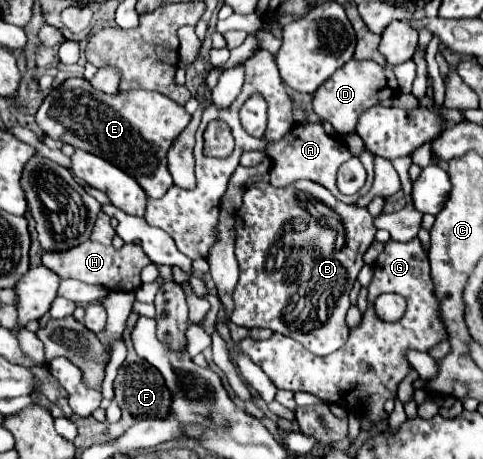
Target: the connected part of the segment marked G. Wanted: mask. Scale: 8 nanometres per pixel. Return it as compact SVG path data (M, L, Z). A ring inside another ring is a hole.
M419 239L409 243L387 241L385 251L375 263L375 275L369 285L369 307L361 325L351 331L345 347L326 357L319 357L301 347L301 343L287 341L285 335L273 333L265 341L247 337L241 341L241 349L269 375L277 389L305 391L317 395L323 401L349 409L363 409L369 403L369 411L363 413L361 421L361 427L367 429L371 423L387 417L383 403L395 397L399 381L409 371L405 349L427 351L431 345L447 337L445 327L437 317L437 305L439 303L433 295L433 283L429 277L429 261L421 249ZM383 293L397 293L407 299L407 311L401 321L387 323L377 317L375 299Z

